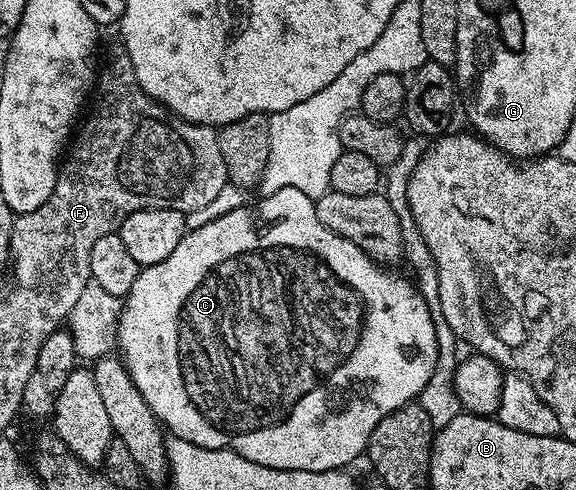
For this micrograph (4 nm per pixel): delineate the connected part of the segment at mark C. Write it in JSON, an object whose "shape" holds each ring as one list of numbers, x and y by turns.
{"shape":[[293,187,278,189,278,193,270,193,257,198,257,200,257,203,249,202,247,205,234,209,230,213,226,213,198,229,188,231,182,237,182,241,178,241,178,249,174,249,174,253,170,253,170,257,166,257,166,261,158,261,158,265,150,265,141,270,140,276,136,278,134,285,130,289,130,293,123,296,122,299,123,307,120,311,119,323,116,325,118,355,119,358,124,360,124,367,130,373,134,385,138,385,138,393,142,393,146,405,150,405,150,409,156,414,156,418,160,420,161,424,169,432,172,430,171,434,175,438,182,441,190,441,190,445,198,445,202,449,233,451,242,457,246,457,246,461,254,461,258,465,266,465,270,469,282,469,283,471,338,471,347,468,349,466,347,463,354,462,359,455,361,458,367,452,370,433,374,433,374,425,378,425,378,421,382,421,382,417,394,413,394,409,411,403,420,396,423,386,426,385,431,374,434,373,436,358,442,350,442,343,436,340,438,328,434,326,430,317,430,309,427,308,426,301,423,300,417,288,407,278,404,280,399,279,396,275,387,275,384,272,387,270,381,264,375,263,366,253,362,253,362,249,358,249,358,245,354,245,354,241,346,241,346,237,342,237,338,233,331,231,330,228,324,227,322,221,318,221,314,200,306,197,306,193,302,193,302,189,294,189]]}

